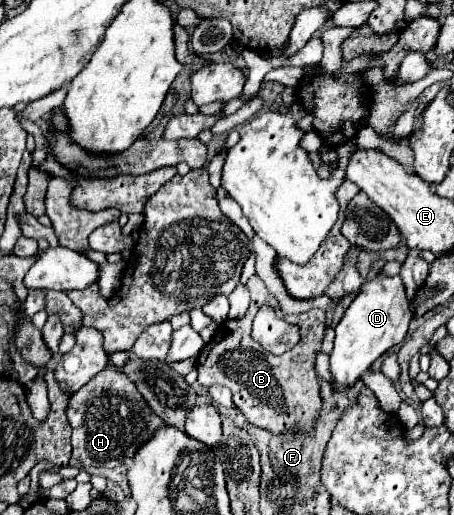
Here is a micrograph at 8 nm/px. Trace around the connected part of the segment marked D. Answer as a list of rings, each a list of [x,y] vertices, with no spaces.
[[[377,274],[375,278],[365,280],[355,300],[345,310],[341,322],[335,328],[337,336],[331,352],[331,372],[335,376],[333,384],[335,390],[339,390],[341,386],[353,386],[381,354],[385,354],[391,346],[403,342],[411,318],[413,312],[405,298],[405,286],[399,274],[397,276]]]

